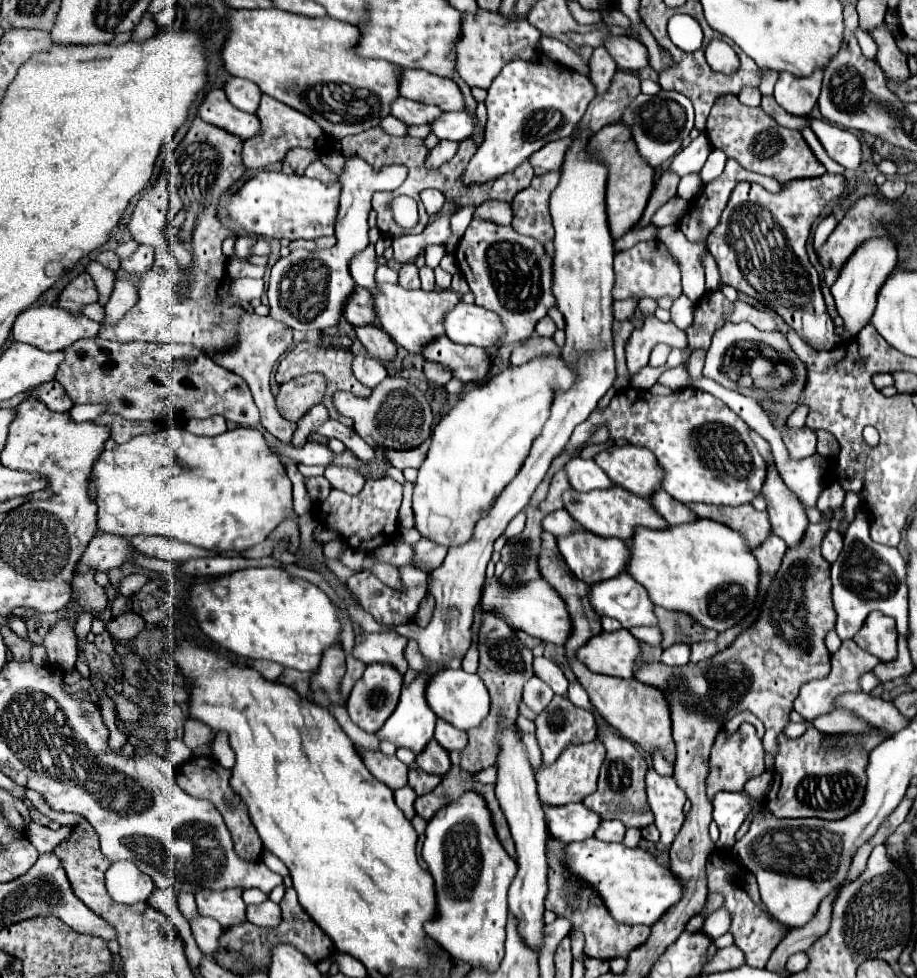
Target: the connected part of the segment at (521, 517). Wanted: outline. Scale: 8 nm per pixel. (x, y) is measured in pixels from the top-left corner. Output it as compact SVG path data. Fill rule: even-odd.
M521 511L519 515L515 515L515 519L507 525L507 529L505 529L505 537L507 539L511 539L511 537L515 537L515 535L519 535L521 531L523 531L523 527L525 527L525 513Z

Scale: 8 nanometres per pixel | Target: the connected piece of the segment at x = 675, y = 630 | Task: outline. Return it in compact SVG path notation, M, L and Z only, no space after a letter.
M655 607L653 611L659 619L659 629L663 633L663 641L661 641L663 649L667 649L675 643L691 645L691 643L697 643L697 641L707 641L707 639L717 637L717 633L713 629L703 627L701 623L697 623L687 613L669 611L669 609L663 609L663 607Z

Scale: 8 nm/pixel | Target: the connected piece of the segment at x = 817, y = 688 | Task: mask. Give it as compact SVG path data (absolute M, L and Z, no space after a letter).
M843 641L843 645L839 647L837 653L831 655L831 673L823 679L813 679L809 683L805 683L799 691L799 697L795 699L795 711L801 713L805 719L813 719L817 715L829 713L831 711L831 701L839 695L839 693L847 693L847 691L859 691L859 677L867 671L871 671L875 665L879 663L877 657L865 653L863 649L859 649L853 641Z

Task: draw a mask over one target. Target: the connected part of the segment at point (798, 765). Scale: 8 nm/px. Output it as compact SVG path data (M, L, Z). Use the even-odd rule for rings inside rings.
M807 729L807 733L797 739L789 739L783 733L777 737L773 783L765 797L765 813L775 817L839 819L861 805L867 783L867 753L851 749L845 755L833 755L825 751L821 739L823 733L815 729Z

